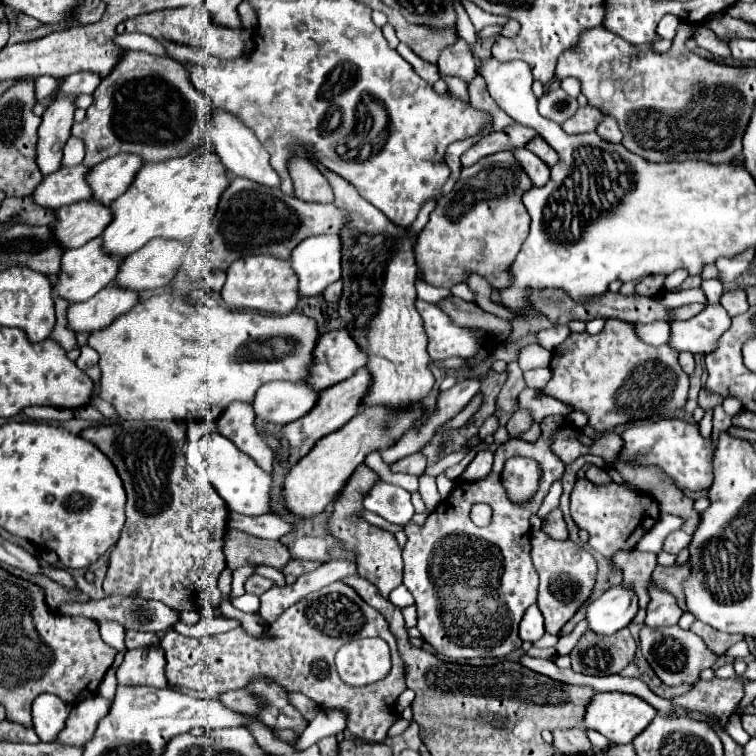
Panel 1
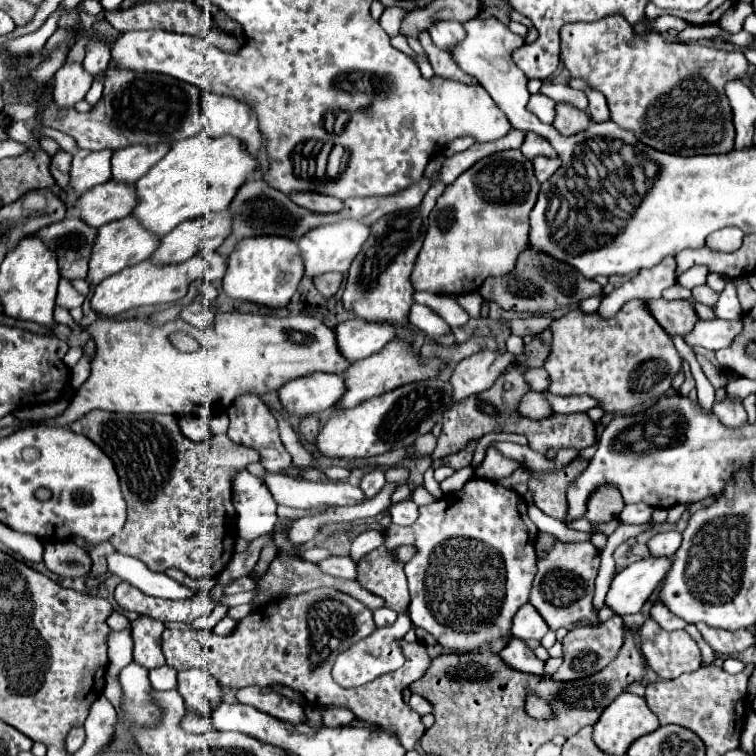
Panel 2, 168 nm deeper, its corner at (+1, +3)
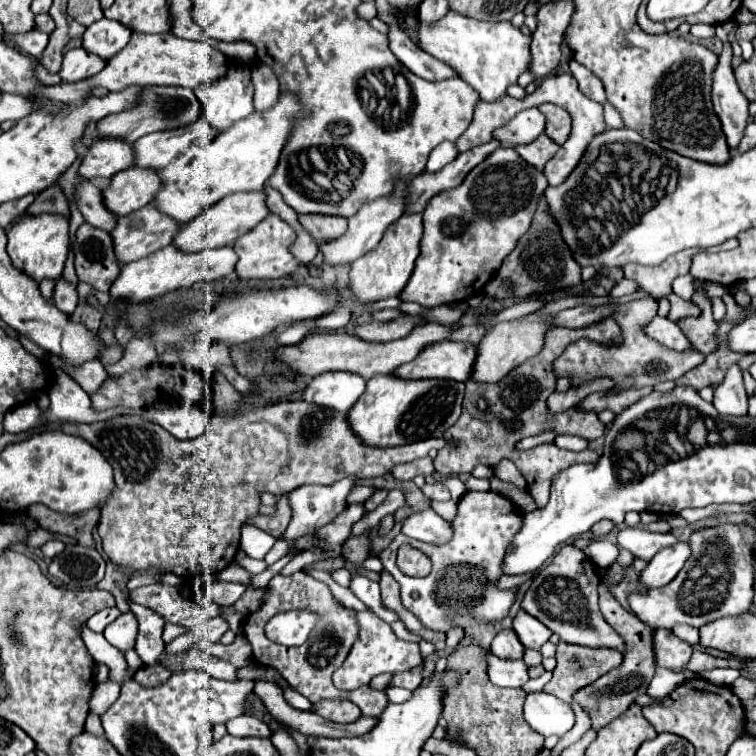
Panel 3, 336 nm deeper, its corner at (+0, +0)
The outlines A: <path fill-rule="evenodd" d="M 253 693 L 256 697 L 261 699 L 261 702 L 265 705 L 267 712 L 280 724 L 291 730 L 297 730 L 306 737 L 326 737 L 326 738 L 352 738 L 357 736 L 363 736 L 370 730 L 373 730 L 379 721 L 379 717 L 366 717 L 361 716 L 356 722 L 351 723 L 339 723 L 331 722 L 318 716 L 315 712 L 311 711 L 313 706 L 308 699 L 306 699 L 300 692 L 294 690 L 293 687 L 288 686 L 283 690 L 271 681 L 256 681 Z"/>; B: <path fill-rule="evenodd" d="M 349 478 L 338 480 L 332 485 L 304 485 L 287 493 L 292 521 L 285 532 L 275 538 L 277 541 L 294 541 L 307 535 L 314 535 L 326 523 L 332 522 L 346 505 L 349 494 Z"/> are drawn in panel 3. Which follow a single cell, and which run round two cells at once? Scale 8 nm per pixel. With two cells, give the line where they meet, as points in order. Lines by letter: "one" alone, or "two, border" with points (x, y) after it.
A: two, border (283, 690), (282, 696), (291, 705), (297, 709), (310, 711)
B: one

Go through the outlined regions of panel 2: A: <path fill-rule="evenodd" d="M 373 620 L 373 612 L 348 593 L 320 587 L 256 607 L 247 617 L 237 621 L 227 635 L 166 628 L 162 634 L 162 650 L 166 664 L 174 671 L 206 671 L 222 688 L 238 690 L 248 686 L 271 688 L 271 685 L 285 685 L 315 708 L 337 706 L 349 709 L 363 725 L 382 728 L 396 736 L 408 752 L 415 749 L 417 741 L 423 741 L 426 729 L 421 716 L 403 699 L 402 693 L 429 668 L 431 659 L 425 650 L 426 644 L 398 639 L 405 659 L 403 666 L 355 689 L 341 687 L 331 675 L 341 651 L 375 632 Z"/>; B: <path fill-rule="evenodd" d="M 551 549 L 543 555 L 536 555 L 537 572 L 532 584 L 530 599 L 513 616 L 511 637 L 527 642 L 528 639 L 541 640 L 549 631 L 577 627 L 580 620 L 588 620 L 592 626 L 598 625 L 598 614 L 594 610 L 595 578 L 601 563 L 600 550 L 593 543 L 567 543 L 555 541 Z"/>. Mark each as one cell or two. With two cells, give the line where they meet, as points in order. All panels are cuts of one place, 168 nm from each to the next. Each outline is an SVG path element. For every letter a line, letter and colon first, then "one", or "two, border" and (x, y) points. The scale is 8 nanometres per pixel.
A: one
B: two, border (528, 601), (540, 616), (550, 630)

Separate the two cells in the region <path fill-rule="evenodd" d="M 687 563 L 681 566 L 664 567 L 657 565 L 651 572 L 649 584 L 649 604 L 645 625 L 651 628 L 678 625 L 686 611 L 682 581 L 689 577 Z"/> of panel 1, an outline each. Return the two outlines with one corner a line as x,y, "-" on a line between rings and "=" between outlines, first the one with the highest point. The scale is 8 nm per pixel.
687,563
681,566
673,565
664,567
657,565
655,570
651,572
651,583
653,586
664,592
669,592
676,598
678,607
686,611
685,594
682,588
682,581
689,577
690,568
=
653,583
649,584
648,593
650,600
644,624
651,628
678,625
685,611
678,607
676,598
669,592
656,588

